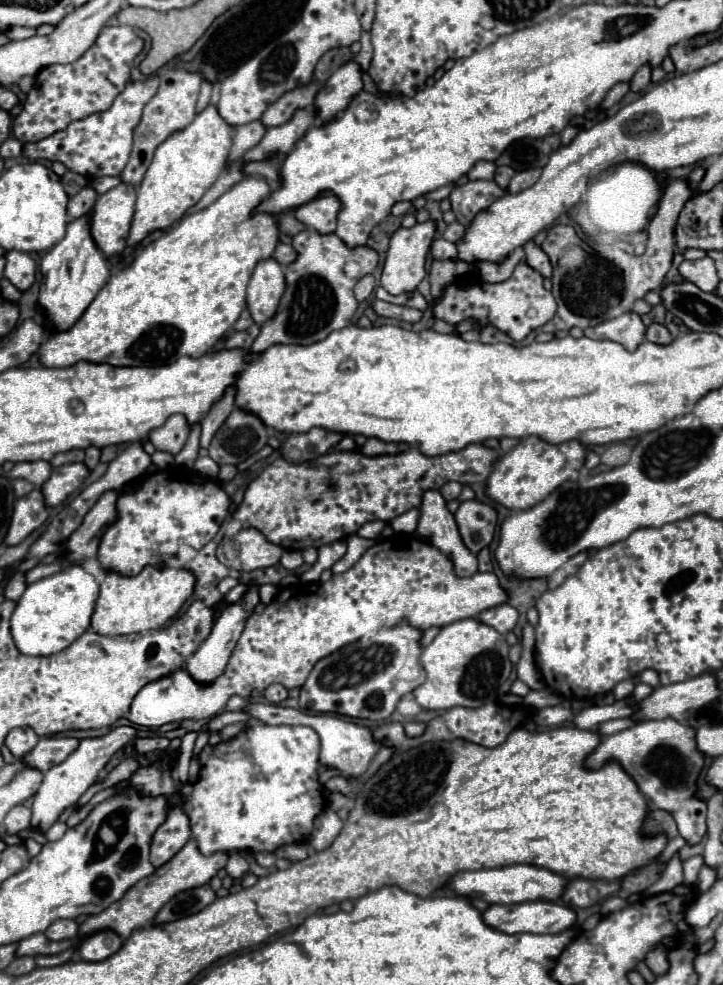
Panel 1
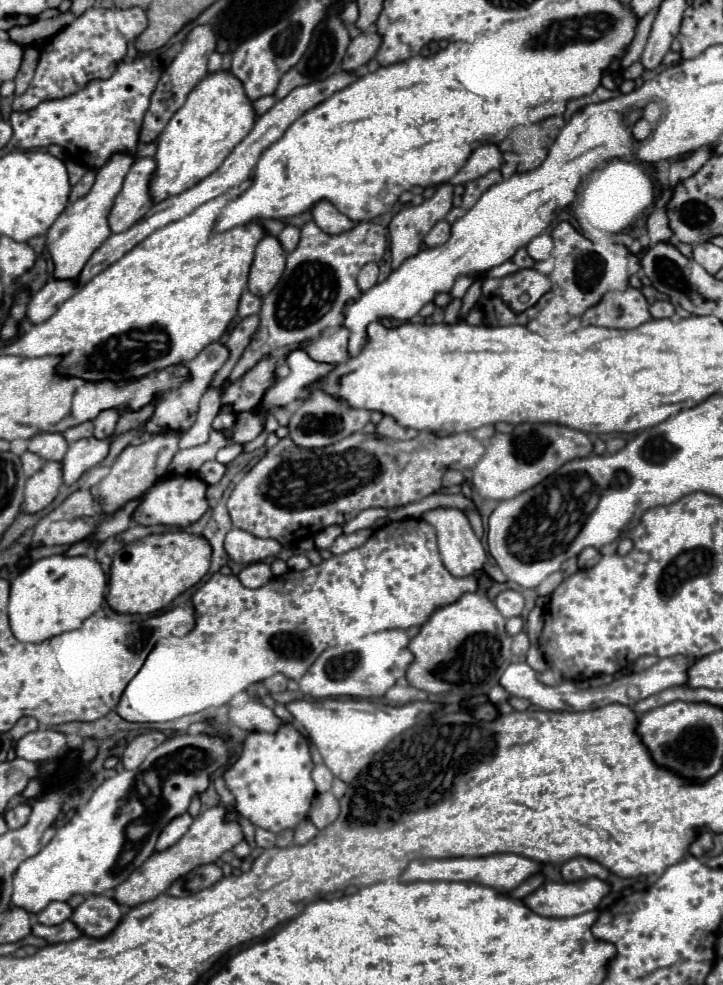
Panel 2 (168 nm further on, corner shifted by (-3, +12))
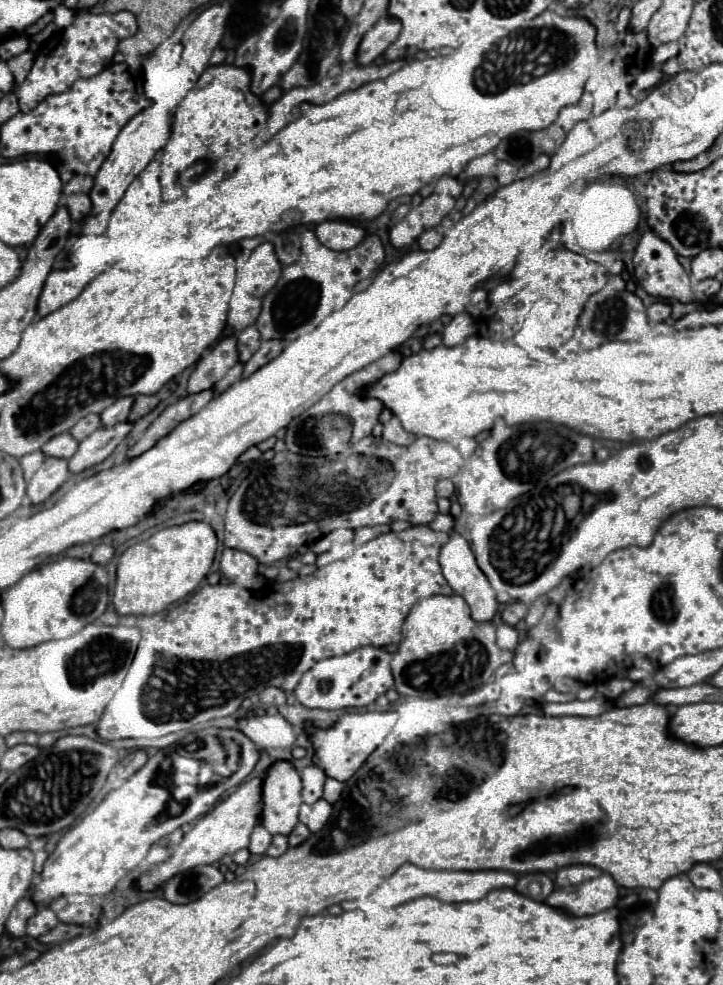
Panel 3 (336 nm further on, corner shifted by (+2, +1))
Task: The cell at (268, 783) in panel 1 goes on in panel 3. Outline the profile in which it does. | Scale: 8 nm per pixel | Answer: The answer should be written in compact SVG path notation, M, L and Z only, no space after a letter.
M275 761L269 765L263 787L261 787L261 817L259 825L263 825L269 833L289 835L299 823L299 807L303 783L293 765L293 761Z

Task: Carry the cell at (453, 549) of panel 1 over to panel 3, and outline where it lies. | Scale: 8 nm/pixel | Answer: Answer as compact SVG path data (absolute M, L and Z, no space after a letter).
M455 529L449 531L449 541L441 547L439 565L443 569L443 577L447 579L449 587L457 595L461 595L467 601L467 605L471 607L471 617L475 621L491 621L495 617L495 613L497 613L497 607L499 607L497 601L495 601L495 591L491 589L489 579L485 577L485 573L479 569L469 543Z

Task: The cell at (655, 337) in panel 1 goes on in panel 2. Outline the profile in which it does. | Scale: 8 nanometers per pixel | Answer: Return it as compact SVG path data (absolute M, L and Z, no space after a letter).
M656 300L652 306L650 306L650 314L654 318L670 318L674 314L674 306L668 302L668 300Z

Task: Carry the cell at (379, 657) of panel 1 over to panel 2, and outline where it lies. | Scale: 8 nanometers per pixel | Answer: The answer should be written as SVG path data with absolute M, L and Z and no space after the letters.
M384 630L362 638L356 644L334 646L324 650L318 660L308 668L300 680L302 694L310 698L332 698L332 696L352 696L352 698L382 698L388 688L402 678L412 664L414 656L408 650L408 636L404 630Z

